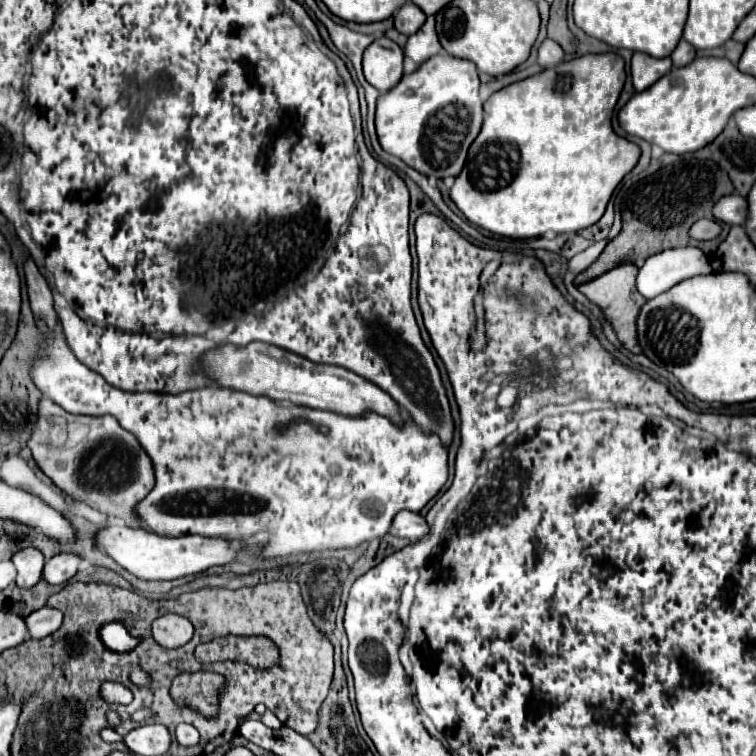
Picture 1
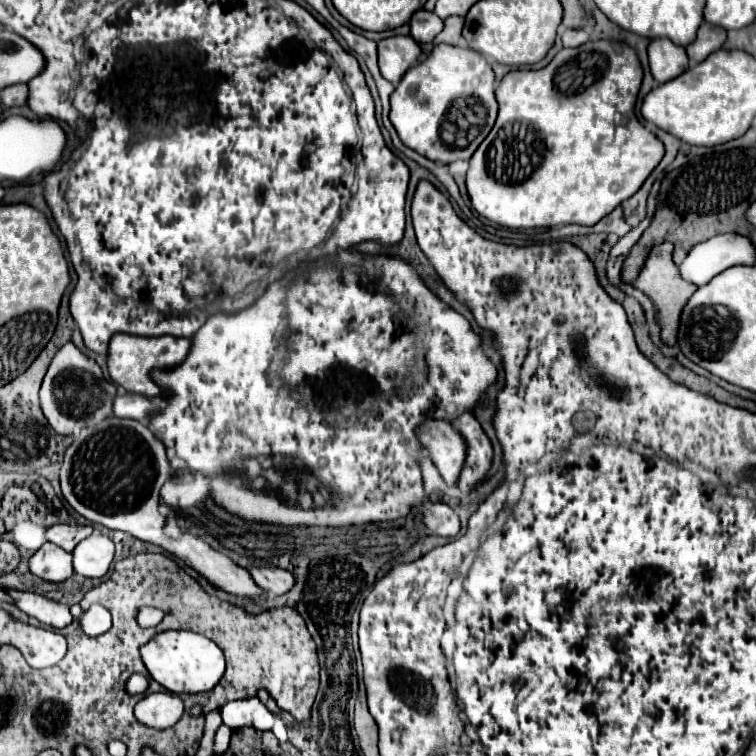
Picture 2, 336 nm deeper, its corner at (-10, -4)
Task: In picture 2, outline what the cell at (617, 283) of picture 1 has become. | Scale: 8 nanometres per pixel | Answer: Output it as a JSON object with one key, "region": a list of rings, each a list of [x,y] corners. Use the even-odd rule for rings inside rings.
{"region":[[[664,242],[664,244],[658,244],[650,250],[650,254],[648,254],[636,282],[632,282],[632,286],[642,290],[652,300],[652,304],[656,308],[656,320],[658,320],[658,326],[660,326],[660,338],[662,338],[664,344],[674,346],[676,344],[680,312],[682,312],[684,304],[688,302],[688,298],[696,292],[696,286],[680,278],[678,266],[672,262],[672,244]]]}

